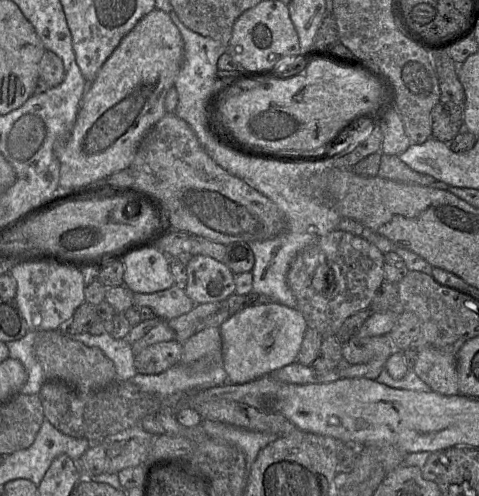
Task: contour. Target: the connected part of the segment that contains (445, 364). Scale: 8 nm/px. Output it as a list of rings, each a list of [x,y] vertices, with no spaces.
[[[433,347],[423,348],[418,351],[413,371],[436,393],[445,396],[460,393],[457,355]]]

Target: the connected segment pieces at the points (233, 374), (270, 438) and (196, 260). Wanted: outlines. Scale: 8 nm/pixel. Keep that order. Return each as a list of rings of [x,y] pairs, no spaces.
[[[280,303],[248,306],[224,321],[220,329],[223,367],[232,384],[245,384],[295,363],[308,325],[297,308]]]
[[[203,419],[201,425],[209,436],[224,439],[244,453],[248,476],[260,451],[279,438],[274,434],[253,432],[220,421]]]
[[[194,255],[186,265],[185,293],[195,304],[220,302],[235,293],[235,274],[209,256]]]

